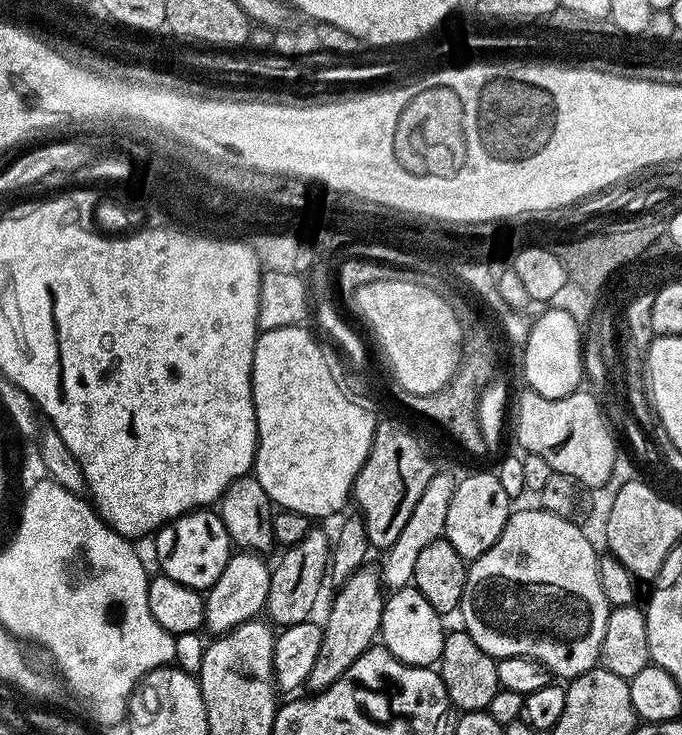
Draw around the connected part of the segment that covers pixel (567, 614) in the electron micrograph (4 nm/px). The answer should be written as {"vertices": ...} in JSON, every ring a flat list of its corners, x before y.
{"vertices":[[539,506,524,508,521,512,520,509,513,511,502,530,502,534,498,538,498,542,494,542,494,546,490,546,490,550,486,550,486,554,482,554,479,558,468,564,466,587,458,609,459,616,462,616,463,624,461,625,464,631,474,639,474,642,482,650,485,650,486,654,490,654,497,660,518,656,533,658,545,666,545,669,549,673,551,671,556,674,557,676,555,677,560,680,571,680,582,675,583,672,589,672,591,668,597,667,599,663,602,639,606,632,606,622,611,612,606,595,602,592,597,561,598,552,591,548,579,523,567,520,566,518,558,518,558,514,550,514]]}

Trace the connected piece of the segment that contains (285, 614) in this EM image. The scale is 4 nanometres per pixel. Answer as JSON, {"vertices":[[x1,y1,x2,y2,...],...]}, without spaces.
{"vertices":[[313,528,302,542,285,549,281,555,283,556,278,564,274,564,272,568,270,591,264,612,275,627,285,628,290,625,303,624,311,617,309,615,318,600,322,580,323,578,325,580,330,564,329,535,327,537,319,528]]}

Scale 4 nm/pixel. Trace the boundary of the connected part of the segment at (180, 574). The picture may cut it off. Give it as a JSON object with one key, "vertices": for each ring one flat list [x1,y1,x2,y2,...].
{"vertices":[[197,510,187,512,185,516,171,520,155,533,156,560,160,563,159,571,165,576,182,582,184,588,207,590,218,582,218,574,226,570,228,557,233,555,234,545,228,537,226,526,219,511]]}

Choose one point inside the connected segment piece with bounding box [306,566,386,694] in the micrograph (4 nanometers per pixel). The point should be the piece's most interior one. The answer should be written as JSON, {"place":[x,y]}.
{"place":[354,620]}

